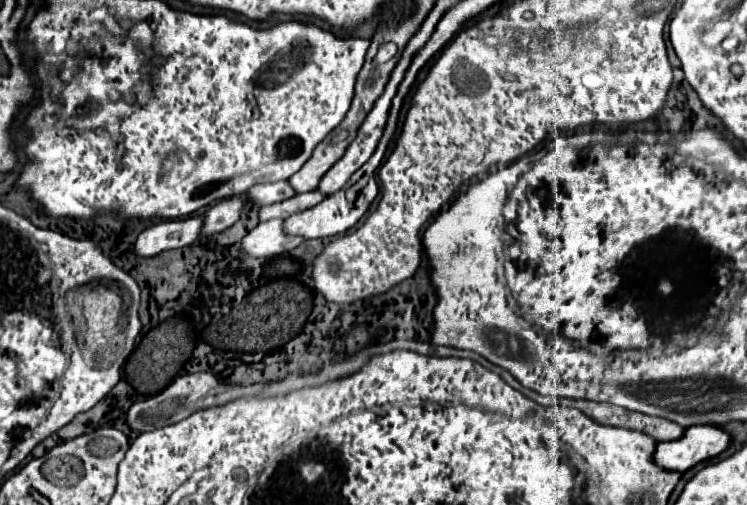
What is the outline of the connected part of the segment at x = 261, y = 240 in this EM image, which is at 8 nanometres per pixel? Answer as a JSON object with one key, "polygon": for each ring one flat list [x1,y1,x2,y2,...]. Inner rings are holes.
{"polygon":[[272,219,272,221,260,223,242,239,244,251,252,257,272,259,276,255,284,255,296,249,304,241,304,237,284,233,282,225,284,225,284,219]]}

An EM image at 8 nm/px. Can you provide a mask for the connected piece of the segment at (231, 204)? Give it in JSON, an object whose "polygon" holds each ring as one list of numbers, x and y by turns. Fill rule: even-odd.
{"polygon":[[240,197,234,199,224,199,216,203,206,215,204,215,204,229,202,235,214,235,220,233,228,227,232,227,238,221,238,215,242,213,244,201]]}

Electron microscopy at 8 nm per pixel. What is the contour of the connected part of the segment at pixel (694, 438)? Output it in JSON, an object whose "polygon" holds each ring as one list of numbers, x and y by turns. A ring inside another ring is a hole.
{"polygon":[[694,425,686,429,686,435,678,441,658,443,654,459,662,469,688,471,690,467,712,459,726,451,730,445,730,433,716,425]]}

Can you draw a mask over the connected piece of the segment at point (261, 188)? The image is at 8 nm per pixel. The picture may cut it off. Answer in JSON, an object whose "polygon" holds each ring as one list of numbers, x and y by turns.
{"polygon":[[278,181,278,183,264,183,264,185,254,185,248,191,250,199,262,205,272,205,284,199,290,199,296,195,296,191,290,187,288,181]]}

